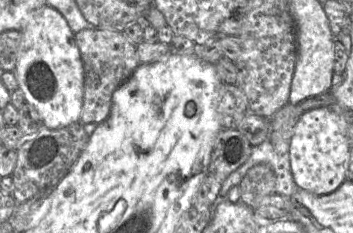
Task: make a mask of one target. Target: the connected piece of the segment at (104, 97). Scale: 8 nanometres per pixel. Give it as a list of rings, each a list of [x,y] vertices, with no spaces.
[[[94,27],[75,33],[75,40],[80,50],[85,73],[80,123],[100,124],[110,114],[114,91],[124,84],[140,65],[136,46],[128,40],[123,32]]]

